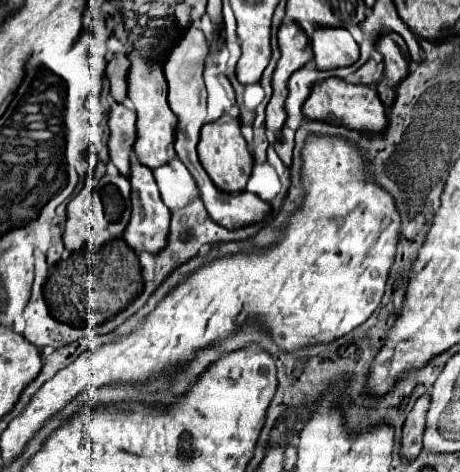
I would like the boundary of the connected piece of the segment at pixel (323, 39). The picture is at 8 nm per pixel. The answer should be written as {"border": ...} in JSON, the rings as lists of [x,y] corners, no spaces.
{"border":[[[317,28],[313,32],[313,52],[317,70],[335,70],[359,60],[359,46],[343,28]]]}

